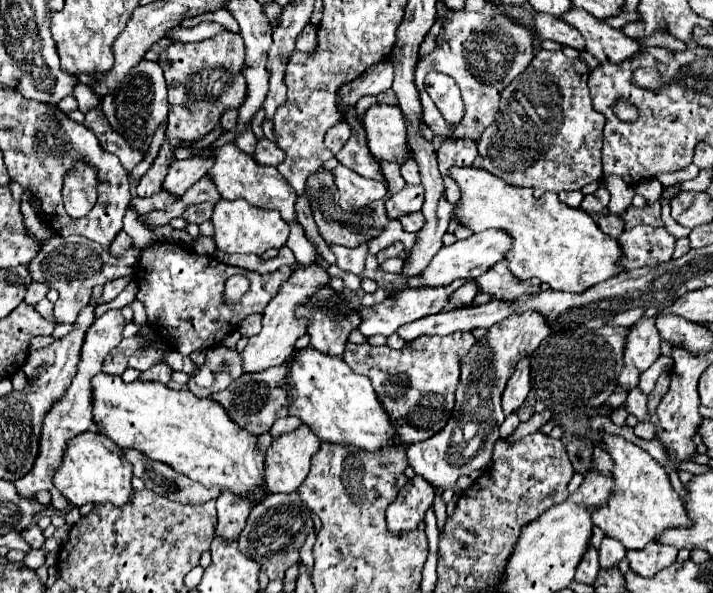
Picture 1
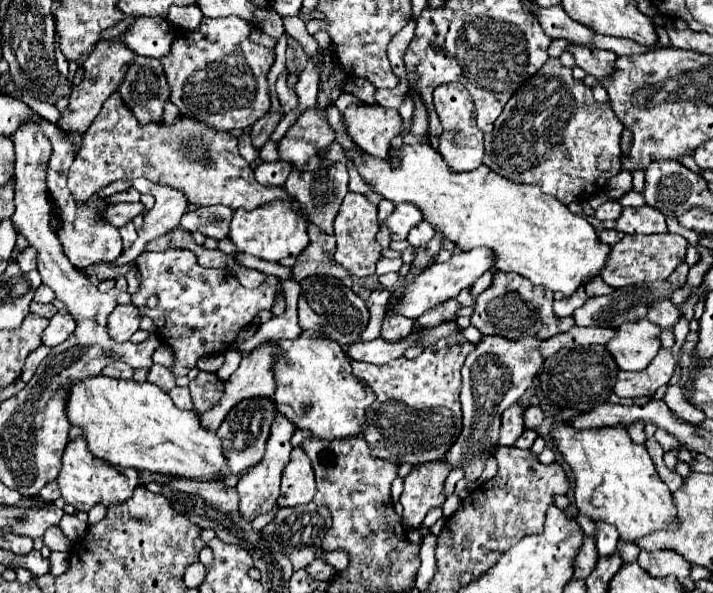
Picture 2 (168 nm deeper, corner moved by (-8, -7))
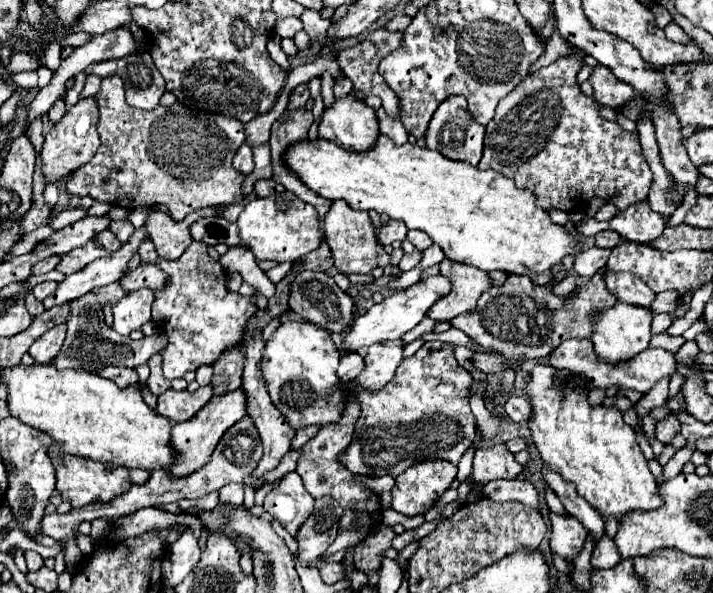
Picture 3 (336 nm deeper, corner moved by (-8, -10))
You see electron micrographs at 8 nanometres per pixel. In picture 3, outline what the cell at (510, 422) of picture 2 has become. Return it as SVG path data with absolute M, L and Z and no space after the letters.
M494 444L492 448L480 448L474 456L474 470L472 470L472 482L474 492L482 490L484 484L498 478L516 478L520 472L524 472L524 466L516 462L514 454L508 452L506 444Z

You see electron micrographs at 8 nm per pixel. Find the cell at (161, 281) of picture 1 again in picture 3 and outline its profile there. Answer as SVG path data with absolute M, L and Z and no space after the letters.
M146 240L140 250L144 264L154 264L166 274L164 288L156 290L152 304L152 318L160 322L160 328L168 336L162 354L162 368L168 380L184 378L186 372L196 370L200 364L214 364L218 356L242 340L246 322L258 312L256 296L242 296L226 288L226 274L220 262L212 260L206 246L192 242L178 260L164 260L156 254L150 240Z

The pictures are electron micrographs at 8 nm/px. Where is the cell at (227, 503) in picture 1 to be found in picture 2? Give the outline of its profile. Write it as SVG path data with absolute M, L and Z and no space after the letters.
M276 415L276 419L272 421L272 427L270 427L270 437L266 443L264 459L240 477L236 489L240 495L240 511L244 513L244 517L248 517L248 521L252 521L256 515L270 513L272 507L276 505L276 497L280 495L280 475L282 475L282 469L290 461L290 451L292 451L290 437L294 431L296 431L296 427L284 415Z

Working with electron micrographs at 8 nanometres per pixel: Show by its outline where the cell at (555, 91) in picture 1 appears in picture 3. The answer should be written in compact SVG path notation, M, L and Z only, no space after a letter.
M578 50L576 56L558 58L554 64L550 64L550 66L546 66L546 68L540 68L540 70L536 70L534 74L530 74L522 84L518 84L508 96L504 96L504 98L498 102L498 106L496 106L496 116L494 116L492 122L486 126L484 156L482 156L480 164L478 164L478 168L480 168L480 170L492 168L492 170L496 170L496 172L506 174L508 178L512 178L518 188L528 188L528 190L532 190L532 192L538 196L538 204L540 204L542 208L546 208L546 210L560 208L560 210L568 210L568 212L578 212L578 210L582 210L582 208L586 206L586 202L588 202L590 198L594 198L594 196L604 198L604 200L608 200L608 202L612 202L612 204L616 204L616 206L624 206L624 208L626 208L626 206L632 206L632 204L636 204L636 202L640 202L640 200L646 198L648 188L650 188L650 184L652 184L652 172L650 172L650 168L648 168L648 164L646 164L646 160L644 160L644 156L642 156L642 148L640 148L638 136L636 136L636 134L630 134L630 132L626 132L626 130L622 130L616 122L610 122L610 120L602 118L602 116L600 116L602 104L596 104L596 100L594 100L592 96L586 96L586 94L580 90L580 84L576 82L576 74L578 74L578 70L582 68L582 58L584 58L584 52L582 52L582 50Z

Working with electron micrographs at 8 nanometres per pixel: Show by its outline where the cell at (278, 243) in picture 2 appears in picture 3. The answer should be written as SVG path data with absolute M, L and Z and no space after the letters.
M284 190L282 194L250 200L238 216L240 240L252 250L256 260L296 262L320 246L324 232L314 206L304 204L296 194Z

